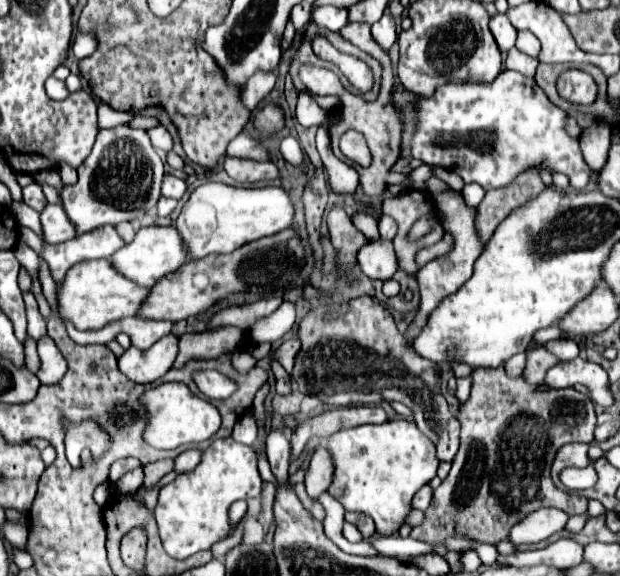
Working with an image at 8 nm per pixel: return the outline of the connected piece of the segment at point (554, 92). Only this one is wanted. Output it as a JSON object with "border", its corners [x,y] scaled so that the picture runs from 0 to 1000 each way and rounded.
{"border":[[[871,111],[868,122],[865,122],[865,146],[877,153],[881,167],[884,167],[897,184],[916,191],[919,177],[910,174],[910,170],[900,163],[900,153],[897,153],[897,139],[900,139],[900,132],[903,132],[910,122],[916,122],[913,111]]]}

